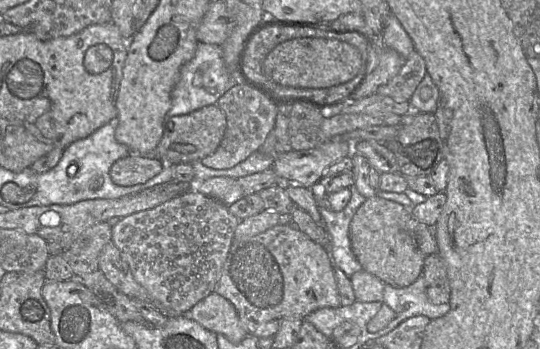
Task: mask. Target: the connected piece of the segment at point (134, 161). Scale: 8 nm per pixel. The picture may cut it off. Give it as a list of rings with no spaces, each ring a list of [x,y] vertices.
[[[129,154],[112,165],[110,176],[116,185],[133,186],[147,182],[162,170],[162,161],[158,158]]]

